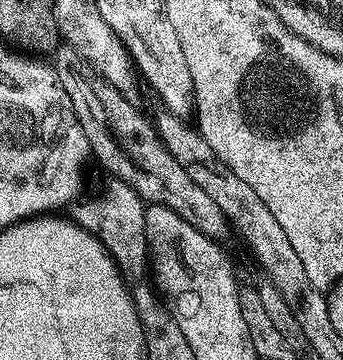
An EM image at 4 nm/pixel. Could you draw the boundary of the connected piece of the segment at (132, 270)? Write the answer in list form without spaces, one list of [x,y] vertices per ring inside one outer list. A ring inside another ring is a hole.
[[[109,178],[106,181],[98,196],[93,196],[90,200],[82,199],[72,205],[71,220],[78,227],[85,228],[105,247],[126,281],[141,280],[147,276],[151,268],[147,234],[145,233],[147,205],[141,195],[127,182],[116,178]]]

